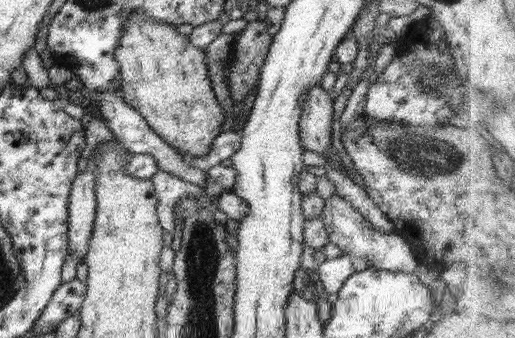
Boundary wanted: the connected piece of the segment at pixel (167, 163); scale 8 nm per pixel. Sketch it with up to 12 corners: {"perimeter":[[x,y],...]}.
{"perimeter":[[107,90],[83,95],[131,154],[154,156],[159,170],[201,187],[191,166],[136,108]]}

